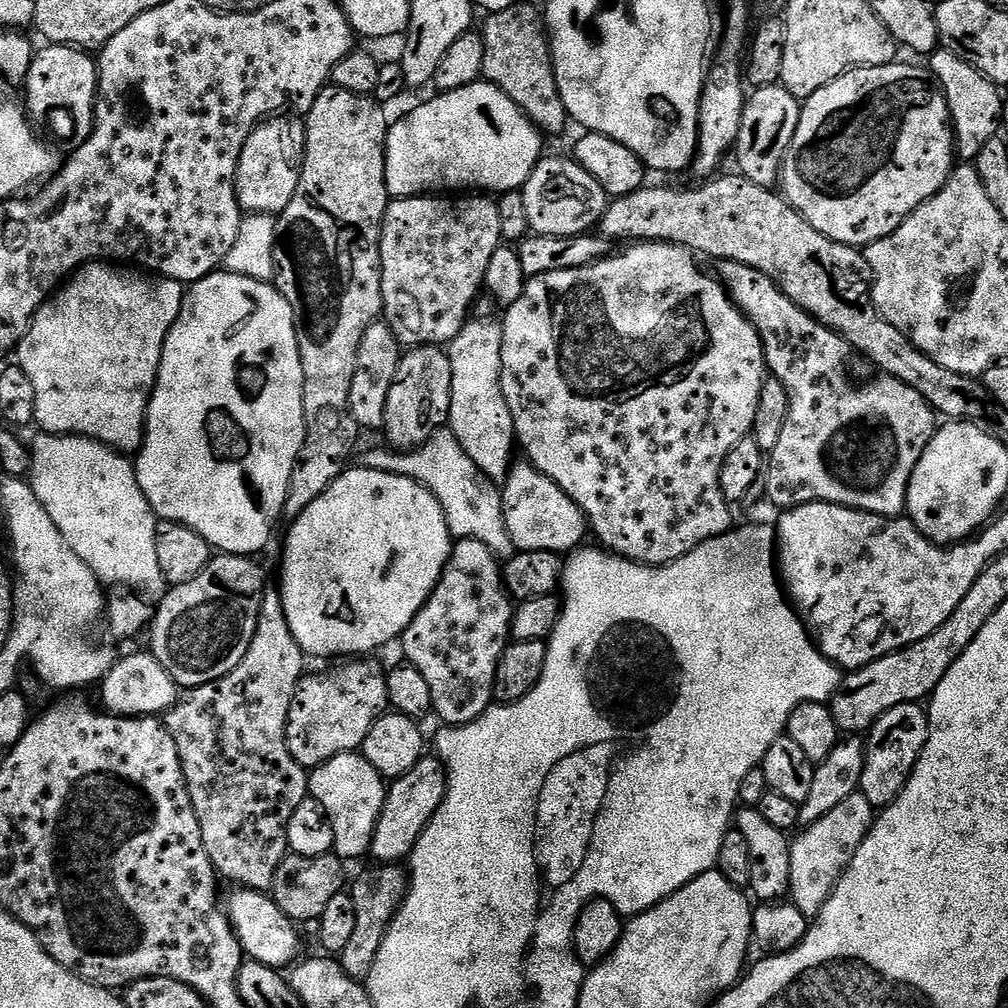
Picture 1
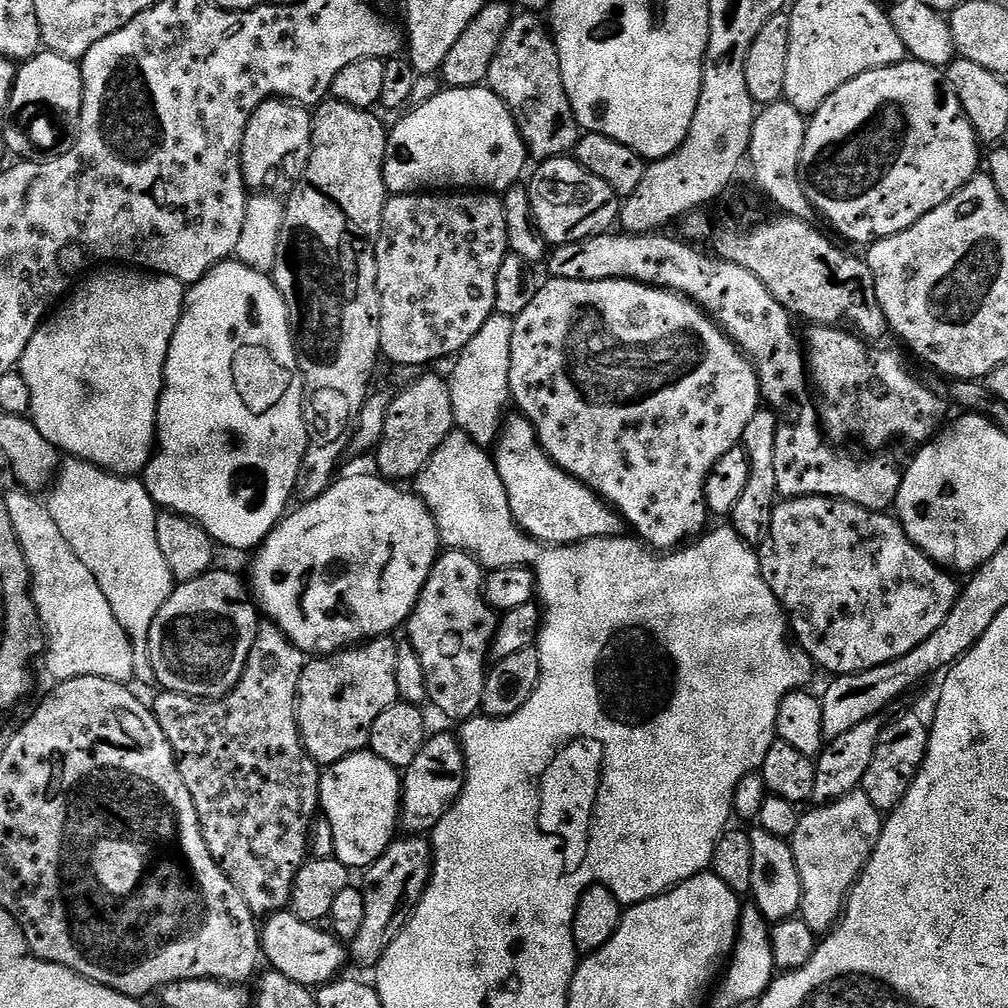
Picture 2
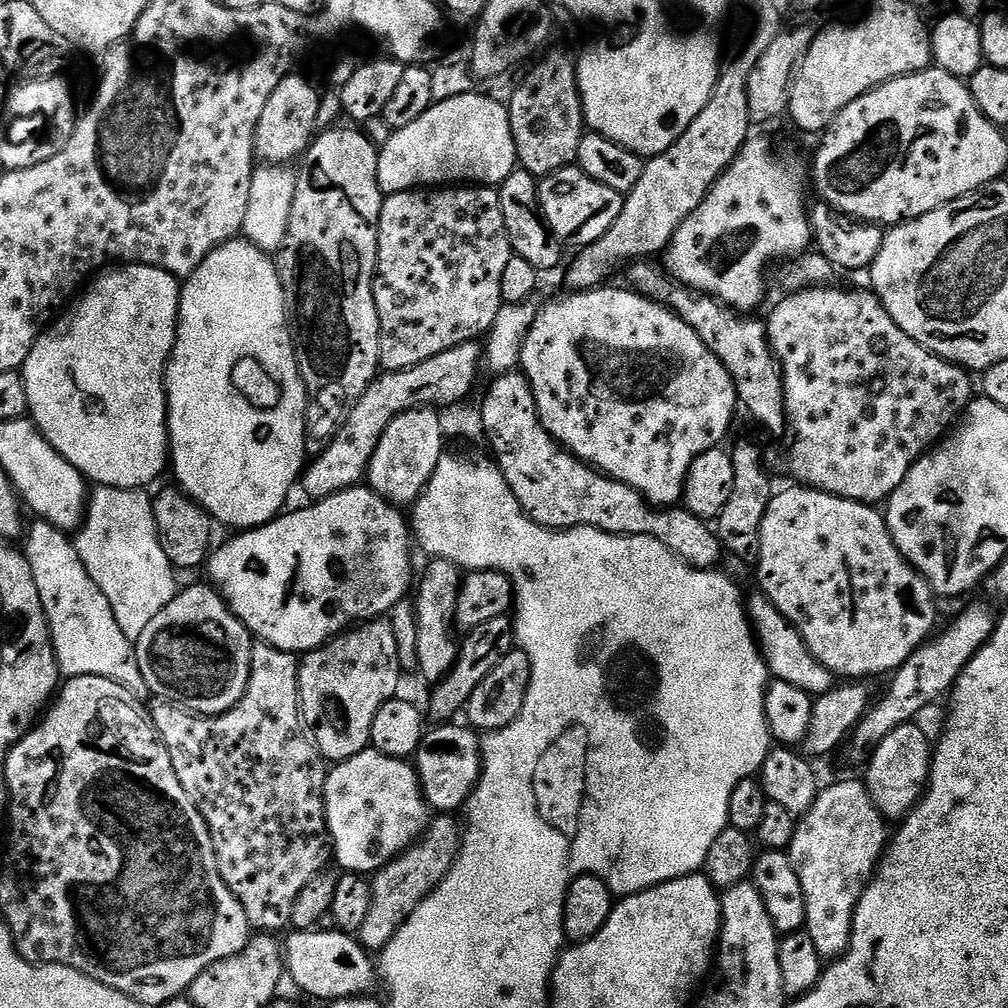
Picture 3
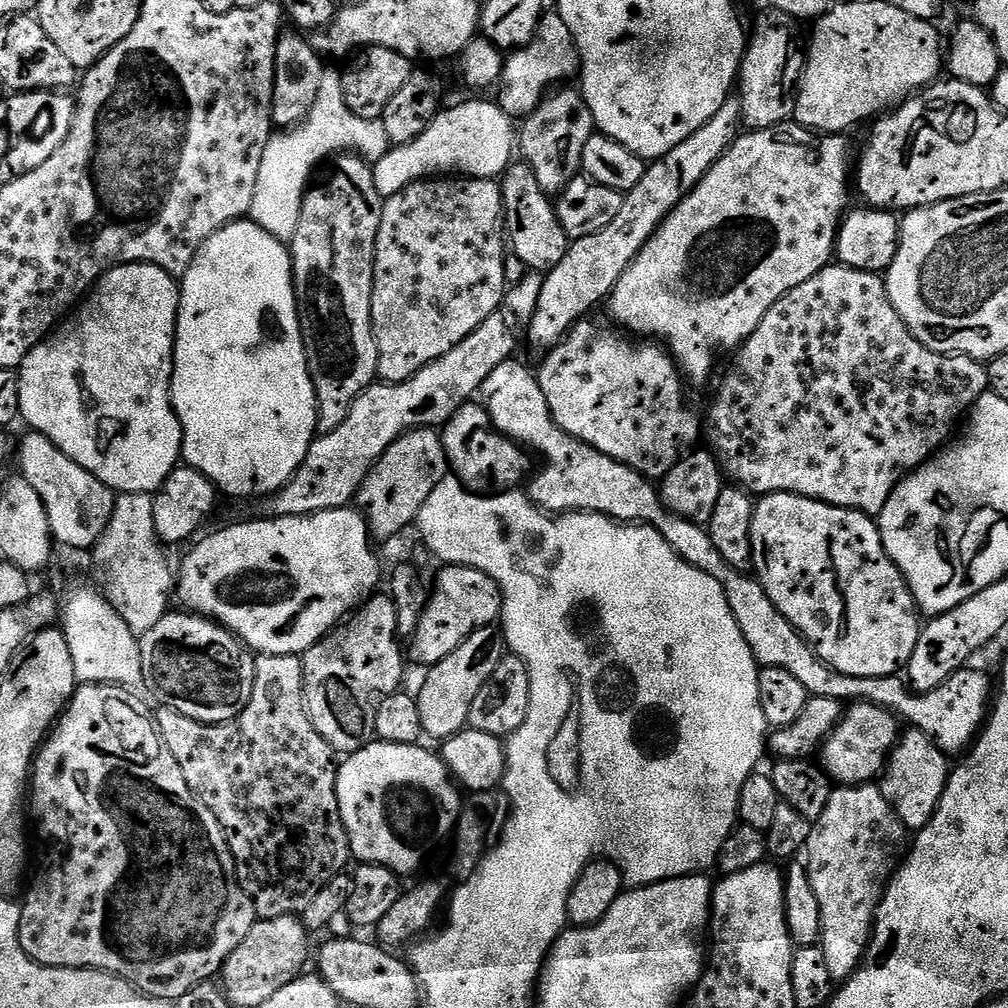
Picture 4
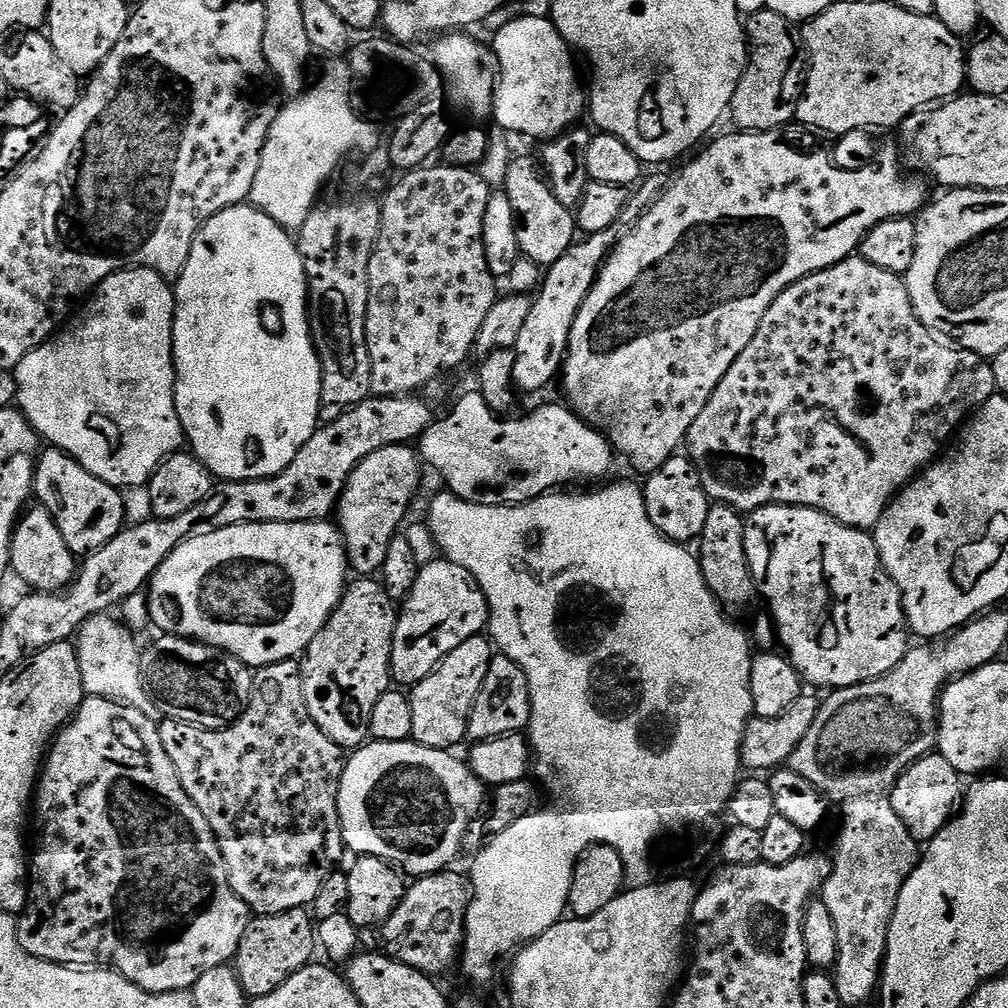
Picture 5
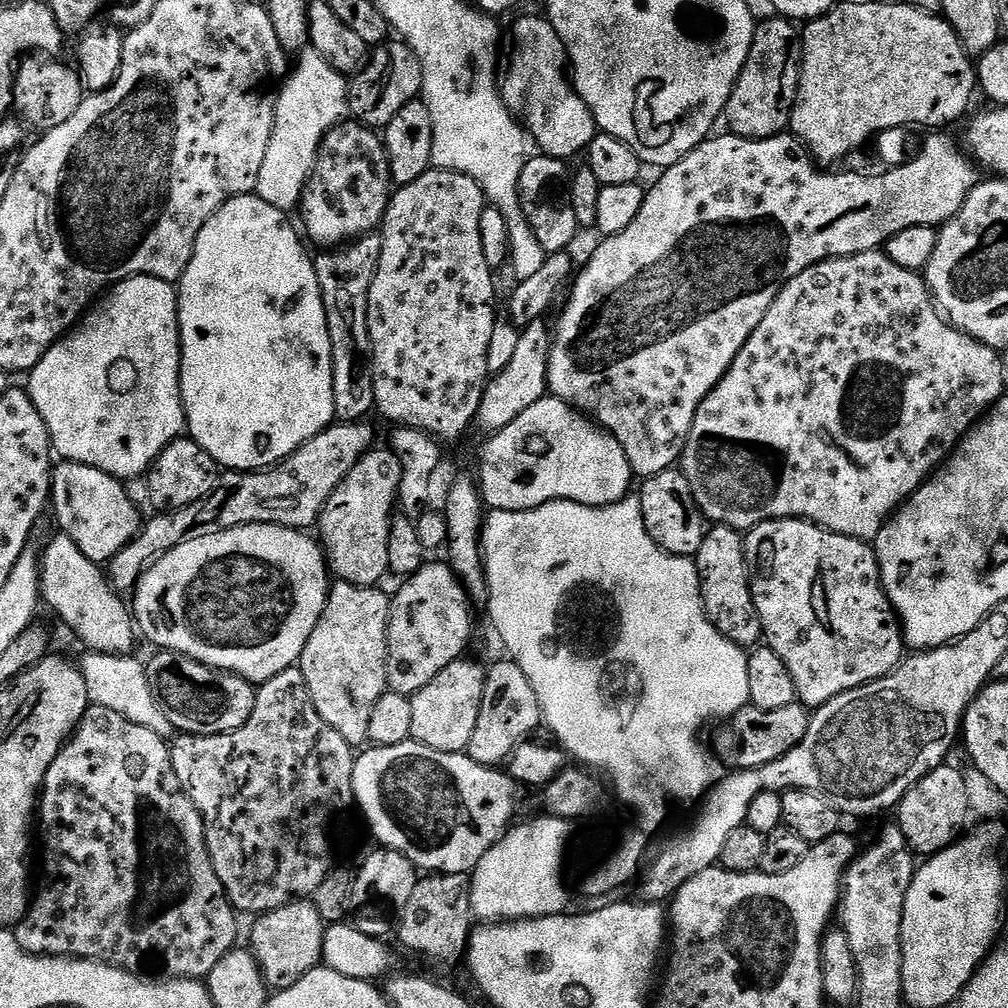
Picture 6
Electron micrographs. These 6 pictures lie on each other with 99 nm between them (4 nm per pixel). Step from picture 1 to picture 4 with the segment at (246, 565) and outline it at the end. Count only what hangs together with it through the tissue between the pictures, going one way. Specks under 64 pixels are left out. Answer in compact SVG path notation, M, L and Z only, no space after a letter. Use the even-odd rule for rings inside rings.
M187 610L179 611L169 611L151 630L139 637L142 678L147 695L152 695L157 705L178 710L178 714L186 714L186 718L194 718L203 724L227 724L229 720L236 719L250 702L250 694L254 690L256 656L243 640L233 636L215 620Z

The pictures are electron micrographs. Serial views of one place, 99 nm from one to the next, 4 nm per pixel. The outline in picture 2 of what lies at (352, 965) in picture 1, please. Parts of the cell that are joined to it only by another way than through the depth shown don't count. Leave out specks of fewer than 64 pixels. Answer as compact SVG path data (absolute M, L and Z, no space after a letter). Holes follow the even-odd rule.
M408 834L392 841L392 845L369 868L363 869L362 891L366 915L358 938L350 942L350 960L360 968L375 969L386 954L390 942L408 924L412 912L424 897L432 880L432 846L423 835Z

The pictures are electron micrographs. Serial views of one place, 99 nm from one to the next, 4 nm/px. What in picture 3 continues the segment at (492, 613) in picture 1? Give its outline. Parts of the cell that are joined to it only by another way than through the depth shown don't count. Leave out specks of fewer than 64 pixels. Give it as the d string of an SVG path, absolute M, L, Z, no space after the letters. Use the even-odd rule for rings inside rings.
M432 558L427 563L428 565L424 568L424 577L421 580L419 577L414 588L416 621L418 622L418 662L420 663L418 672L429 680L429 685L435 686L448 677L460 653L458 636L456 640L458 635L456 607L460 597L462 572L448 560Z

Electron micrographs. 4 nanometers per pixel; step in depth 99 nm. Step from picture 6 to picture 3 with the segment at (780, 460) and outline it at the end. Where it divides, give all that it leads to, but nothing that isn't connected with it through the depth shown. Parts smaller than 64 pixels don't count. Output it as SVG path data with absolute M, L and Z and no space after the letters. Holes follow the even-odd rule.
M821 286L818 288L803 288L801 292L788 292L772 308L772 313L766 316L768 326L768 341L772 347L772 355L780 364L784 374L784 414L787 427L792 428L796 437L792 440L792 449L788 452L788 472L795 483L800 486L816 488L819 492L829 492L847 500L856 500L860 504L873 506L887 501L888 497L902 486L902 478L916 465L916 461L925 455L937 442L944 439L946 433L963 417L965 408L974 398L972 392L973 377L958 364L951 364L940 356L935 356L926 350L914 338L910 338L890 318L886 306L876 296L875 292L865 290L859 292L856 288L836 288L837 286Z

